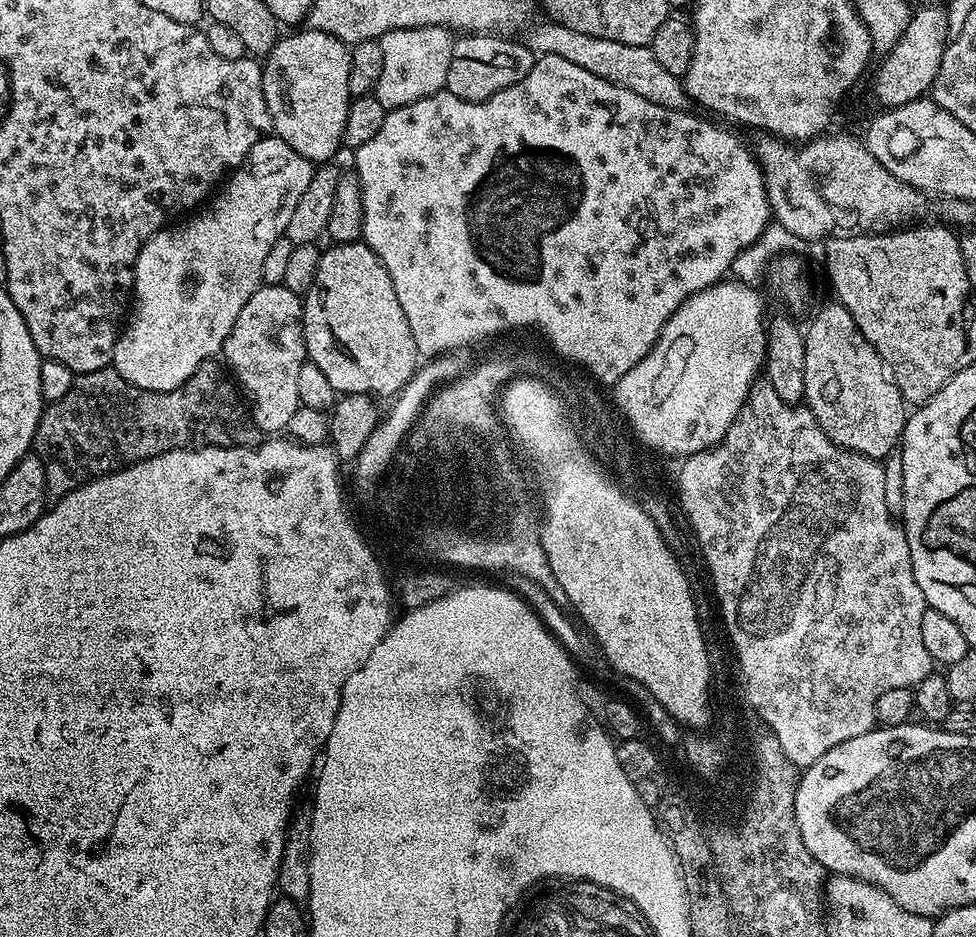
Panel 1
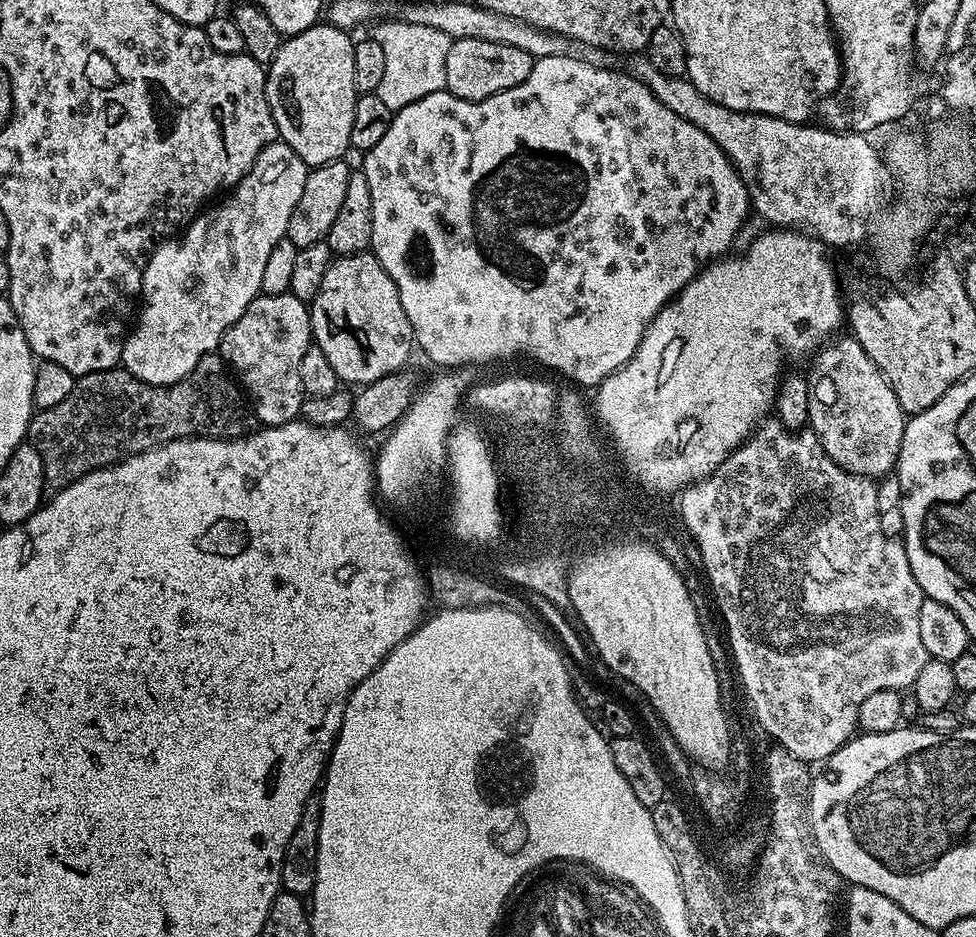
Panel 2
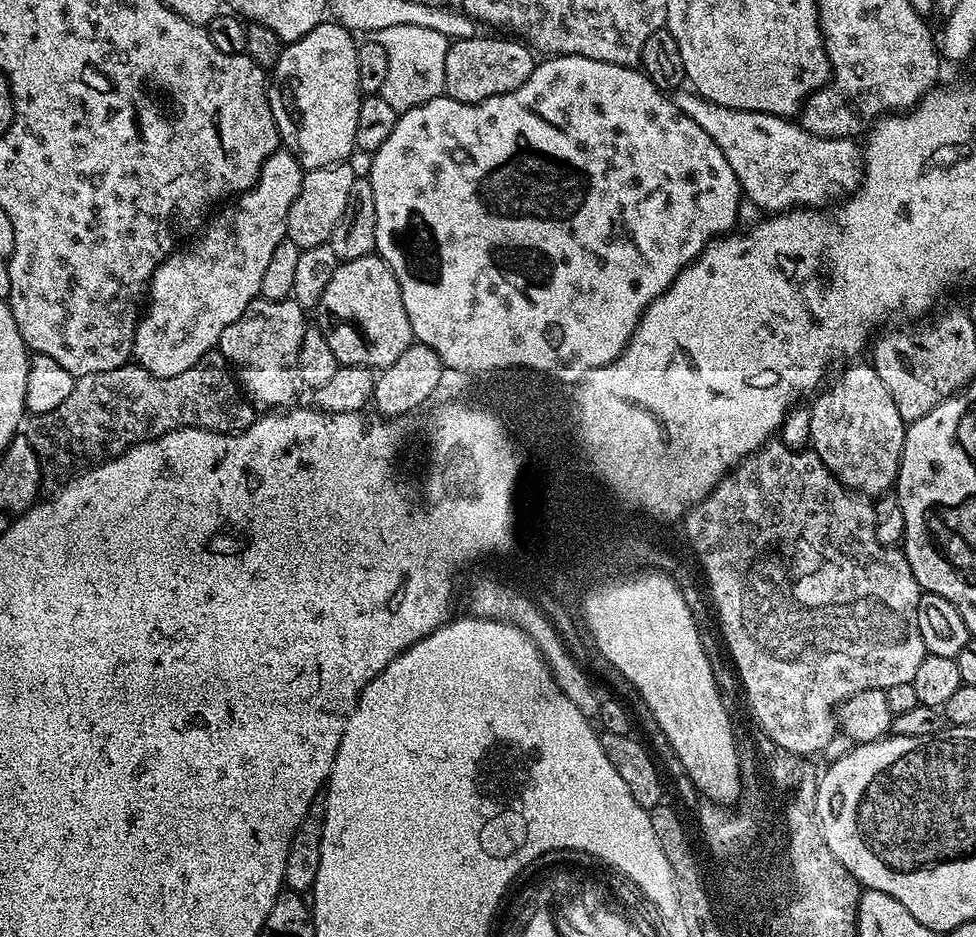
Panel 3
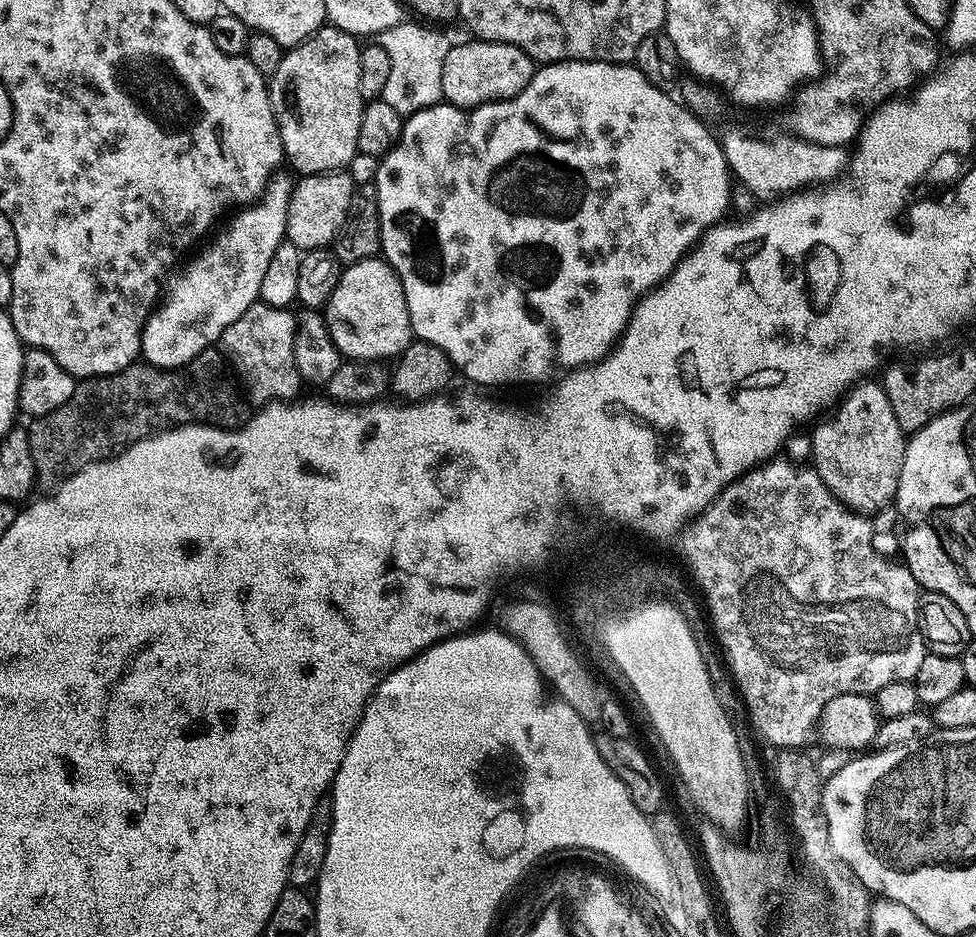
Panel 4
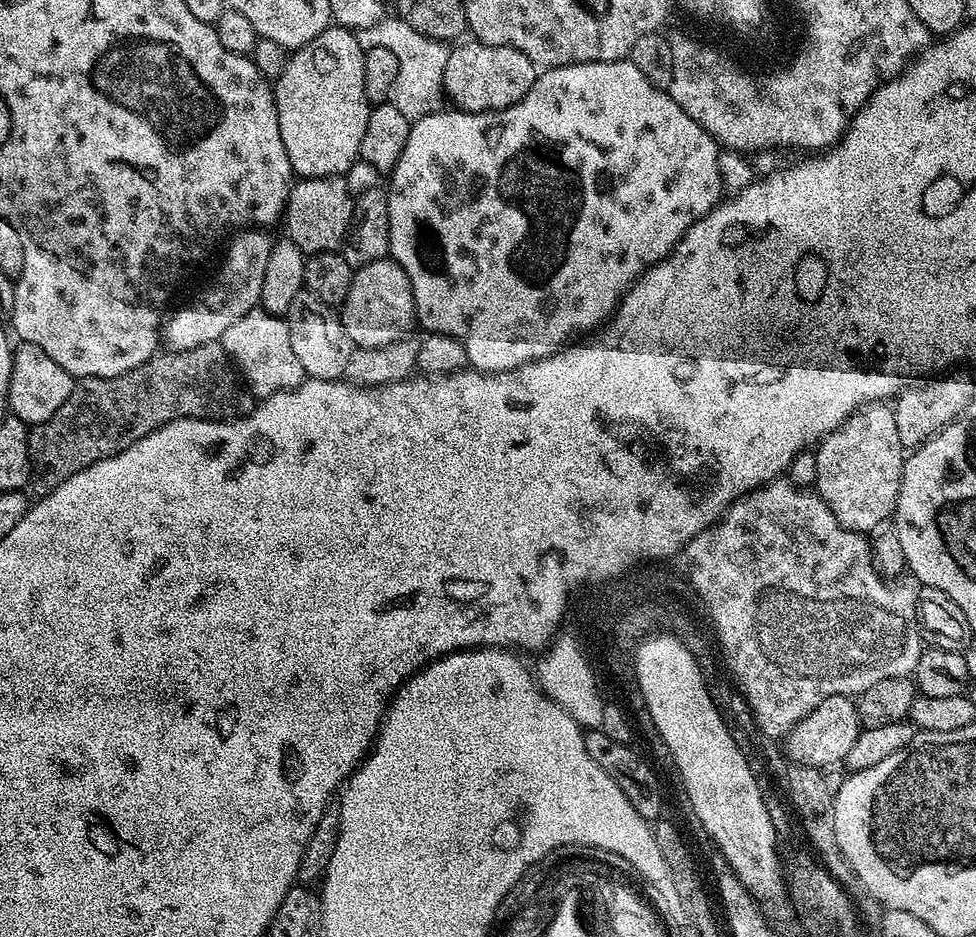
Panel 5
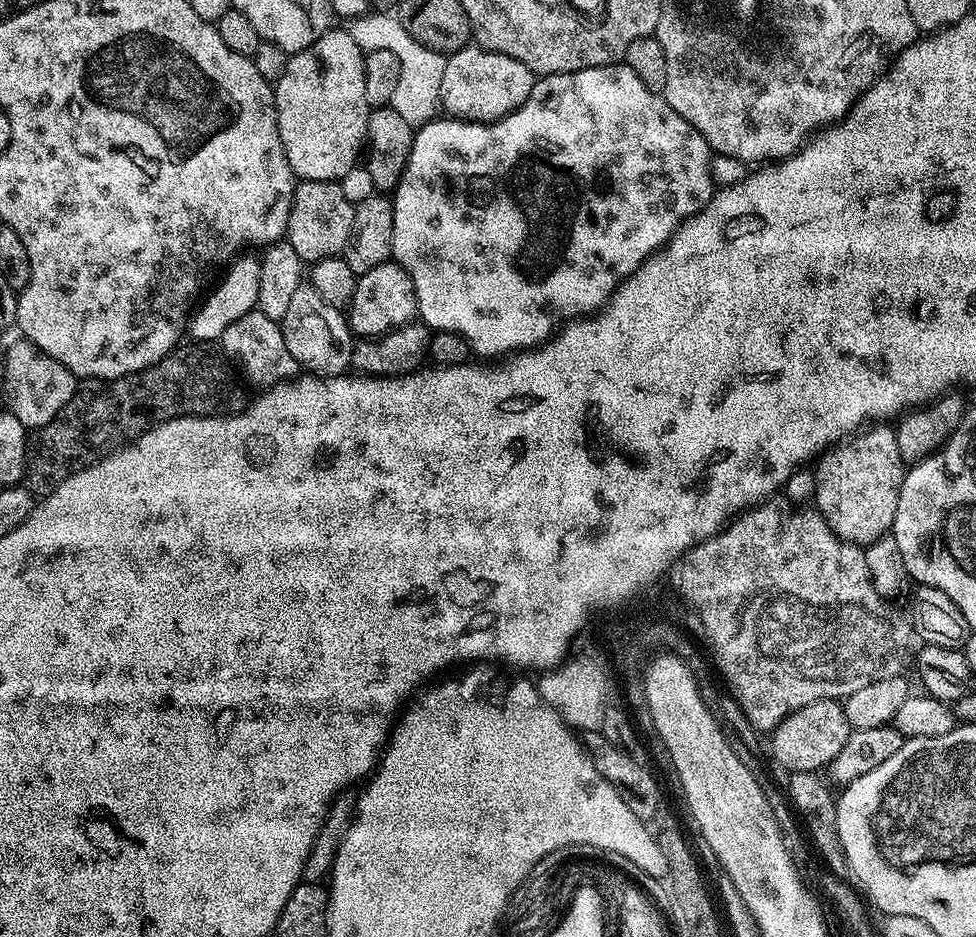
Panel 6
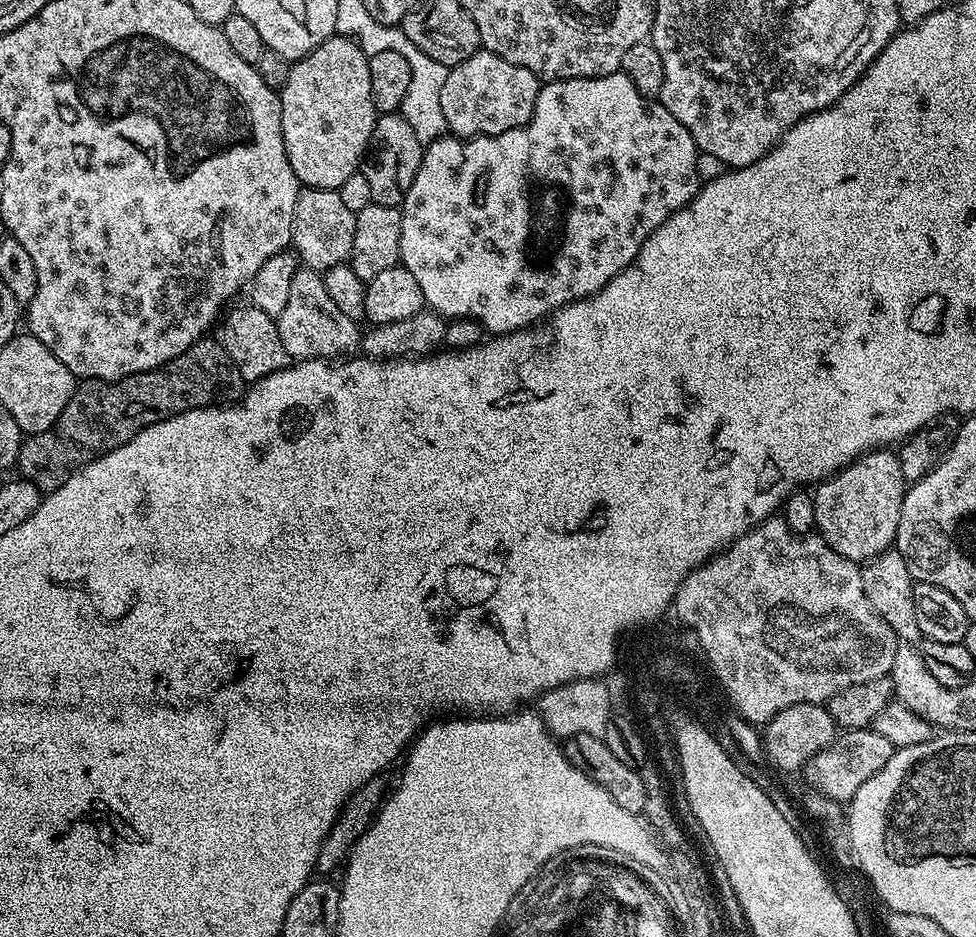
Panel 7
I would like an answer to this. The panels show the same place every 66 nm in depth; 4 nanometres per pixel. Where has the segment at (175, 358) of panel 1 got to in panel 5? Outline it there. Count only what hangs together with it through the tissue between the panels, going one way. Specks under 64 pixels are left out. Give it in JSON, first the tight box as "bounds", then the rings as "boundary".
{"bounds":[162,230,274,352],"boundary":[[[244,230],[231,237],[227,245],[228,253],[220,264],[216,281],[193,304],[178,309],[176,313],[173,311],[170,319],[163,325],[162,336],[171,351],[185,352],[194,346],[219,341],[226,326],[238,322],[242,314],[259,305],[266,262],[274,243],[273,237],[268,235],[264,230]]]}

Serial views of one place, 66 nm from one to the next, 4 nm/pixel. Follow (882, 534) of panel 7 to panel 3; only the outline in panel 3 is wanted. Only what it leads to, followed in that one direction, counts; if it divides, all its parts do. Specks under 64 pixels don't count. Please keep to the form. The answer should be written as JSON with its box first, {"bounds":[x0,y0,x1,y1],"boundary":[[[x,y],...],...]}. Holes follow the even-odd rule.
{"bounds":[810,363,904,498],"boundary":[[[871,363],[852,368],[810,404],[810,448],[845,488],[877,498],[896,483],[904,449],[904,420]],[[824,392],[824,393],[823,393]],[[821,395],[821,396],[820,396]],[[820,396],[820,397],[819,397]]]}

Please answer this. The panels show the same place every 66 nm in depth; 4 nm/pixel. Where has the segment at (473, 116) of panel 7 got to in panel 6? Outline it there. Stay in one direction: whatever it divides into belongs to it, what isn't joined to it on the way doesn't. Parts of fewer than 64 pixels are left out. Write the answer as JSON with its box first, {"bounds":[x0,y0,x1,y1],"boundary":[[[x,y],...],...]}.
{"bounds":[440,46,538,124],"boundary":[[[469,46],[451,53],[442,73],[442,94],[440,103],[449,117],[467,120],[473,124],[491,124],[520,108],[538,77],[518,58],[491,52],[479,46]]]}

